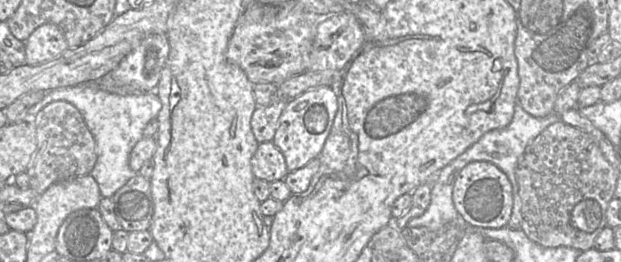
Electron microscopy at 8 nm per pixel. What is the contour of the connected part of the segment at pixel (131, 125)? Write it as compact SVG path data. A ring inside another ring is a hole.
M95 83L60 87L45 93L43 98L28 110L27 118L33 119L39 111L52 102L66 101L74 105L96 141L97 162L90 175L96 180L102 198L112 198L132 177L139 174L129 166L133 147L143 139L143 130L157 117L162 103L155 91L120 95L102 89Z

